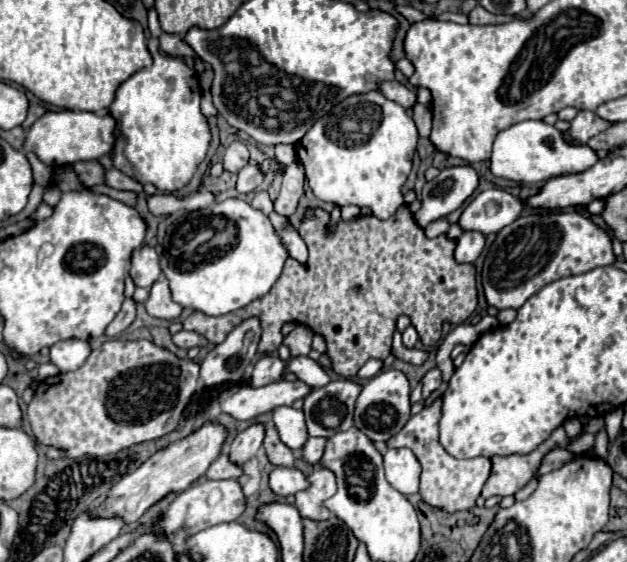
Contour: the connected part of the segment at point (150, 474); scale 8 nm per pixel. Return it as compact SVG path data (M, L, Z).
M216 422L202 424L198 430L188 434L188 438L176 440L168 448L152 454L152 458L148 458L148 462L144 462L138 470L124 476L118 484L114 484L114 488L110 490L106 500L102 504L94 504L92 510L100 516L118 514L124 518L124 522L140 520L140 516L152 504L156 504L158 500L162 500L170 492L178 494L178 492L184 492L186 488L190 488L208 470L208 466L220 456L222 446L226 442L226 436L228 436L226 426L216 424Z

